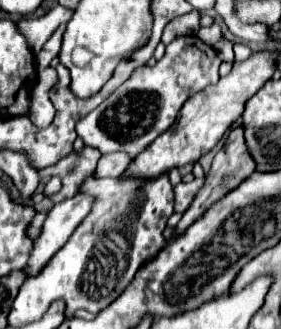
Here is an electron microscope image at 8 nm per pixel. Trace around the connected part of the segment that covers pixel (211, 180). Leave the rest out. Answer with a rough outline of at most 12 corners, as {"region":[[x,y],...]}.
{"region":[[242,122],[230,128],[174,236],[254,170]]}

